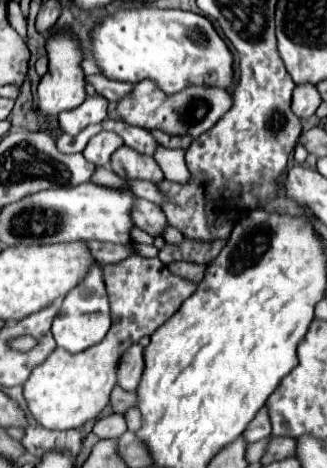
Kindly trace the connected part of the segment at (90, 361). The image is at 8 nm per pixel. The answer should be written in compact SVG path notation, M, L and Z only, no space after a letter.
M126 257L116 265L104 265L104 283L110 295L112 327L106 337L80 353L68 353L66 349L54 349L48 359L32 369L32 375L24 383L24 399L32 417L44 429L78 429L86 421L96 419L108 405L110 391L116 385L116 363L128 345L138 343L144 335L152 335L164 325L188 299L198 285L194 281L176 277L158 257Z

